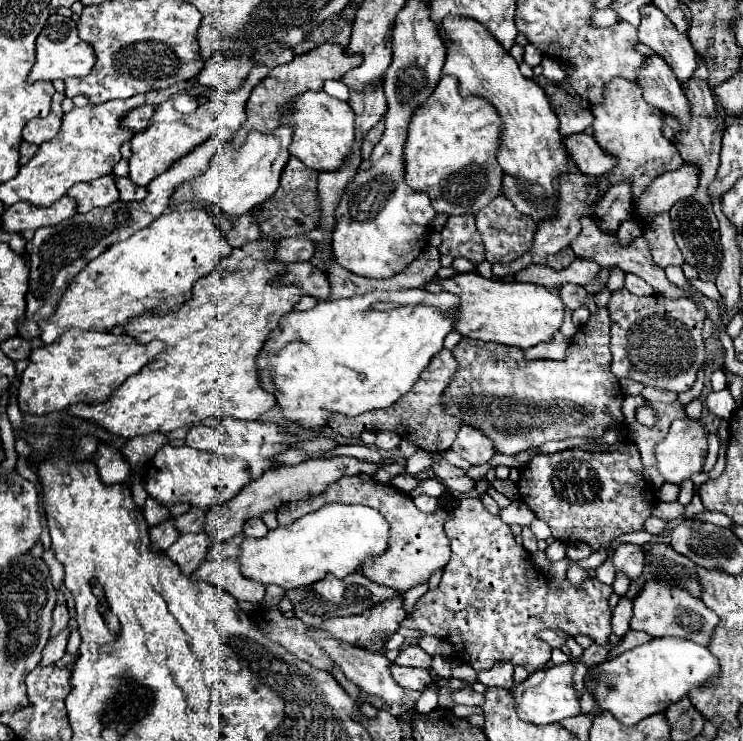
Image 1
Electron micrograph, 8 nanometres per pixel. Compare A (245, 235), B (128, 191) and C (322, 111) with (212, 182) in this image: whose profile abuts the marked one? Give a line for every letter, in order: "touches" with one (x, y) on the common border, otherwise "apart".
A: touches (242, 214)
B: apart
C: touches (291, 137)

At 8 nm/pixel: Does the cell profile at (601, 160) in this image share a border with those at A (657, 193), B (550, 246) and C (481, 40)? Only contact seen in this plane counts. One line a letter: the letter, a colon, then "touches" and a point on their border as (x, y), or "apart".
A: apart
B: touches (579, 169)
C: touches (565, 148)

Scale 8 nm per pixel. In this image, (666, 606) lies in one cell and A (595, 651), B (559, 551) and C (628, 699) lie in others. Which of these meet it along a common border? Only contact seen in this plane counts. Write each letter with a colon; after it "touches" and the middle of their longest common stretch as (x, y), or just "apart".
A: apart
B: apart
C: touches (681, 638)

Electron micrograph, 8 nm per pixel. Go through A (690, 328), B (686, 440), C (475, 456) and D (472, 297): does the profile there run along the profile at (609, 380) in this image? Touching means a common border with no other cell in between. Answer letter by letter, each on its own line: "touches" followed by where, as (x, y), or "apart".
A: touches (609, 343)
B: apart
C: touches (482, 433)
D: touches (493, 342)

